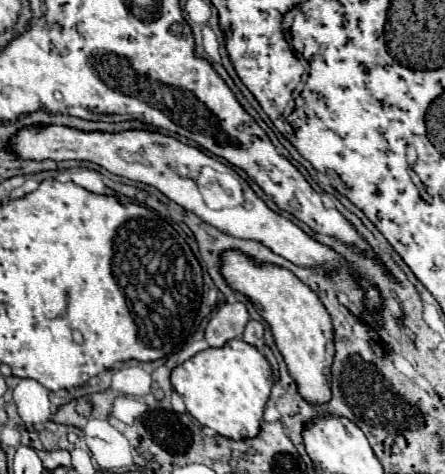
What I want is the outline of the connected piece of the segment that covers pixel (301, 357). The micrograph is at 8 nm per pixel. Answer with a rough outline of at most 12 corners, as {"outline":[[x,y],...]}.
{"outline":[[230,249],[226,283],[268,321],[298,391],[330,399],[332,323],[292,271]]}

